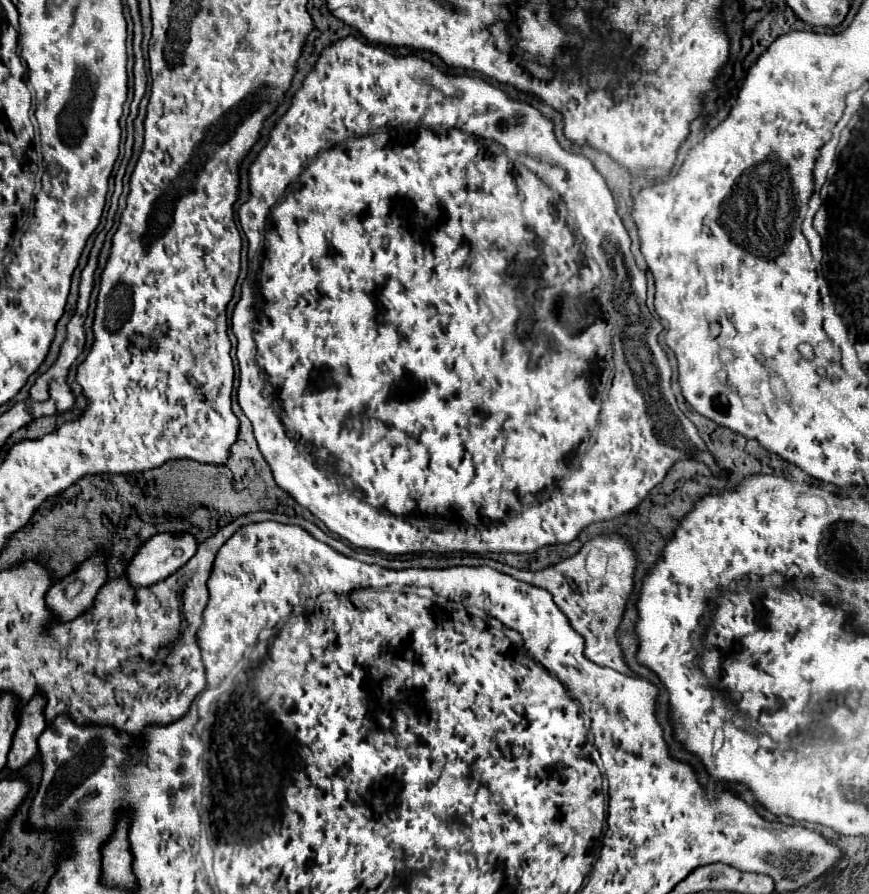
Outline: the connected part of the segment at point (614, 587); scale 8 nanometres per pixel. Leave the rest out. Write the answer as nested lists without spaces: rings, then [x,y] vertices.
[[[616,534],[594,538],[594,540],[586,542],[580,548],[580,552],[574,554],[572,558],[566,558],[560,564],[548,566],[538,572],[518,570],[518,568],[500,564],[496,560],[474,556],[474,554],[442,556],[442,568],[462,566],[462,564],[464,566],[492,566],[494,570],[498,570],[502,574],[510,574],[516,580],[522,580],[532,586],[540,586],[540,588],[548,590],[554,596],[556,606],[570,620],[570,626],[584,638],[584,642],[586,642],[584,656],[598,666],[608,666],[622,674],[630,672],[630,668],[626,666],[626,662],[622,658],[618,640],[616,640],[616,628],[620,624],[626,600],[632,594],[634,568],[636,568],[636,554],[624,538],[620,538]]]

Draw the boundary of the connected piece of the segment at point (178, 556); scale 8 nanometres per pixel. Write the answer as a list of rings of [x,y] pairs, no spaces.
[[[156,534],[132,556],[124,570],[132,588],[152,586],[178,568],[182,568],[196,552],[198,544],[190,534]]]

